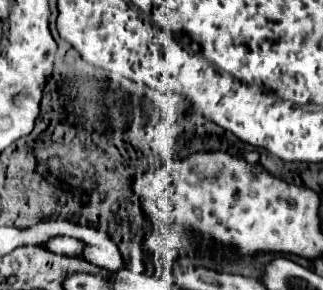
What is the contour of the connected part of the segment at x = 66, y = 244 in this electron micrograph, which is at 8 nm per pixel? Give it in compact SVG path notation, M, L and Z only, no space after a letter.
M58 236L58 238L52 238L46 248L54 254L62 254L62 256L82 256L84 252L84 244L80 240L74 240L74 238L66 238L66 236Z

